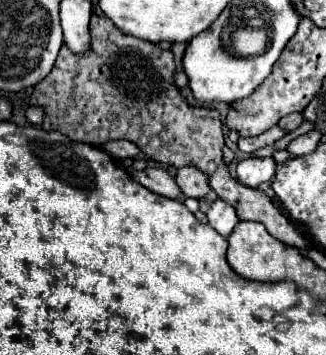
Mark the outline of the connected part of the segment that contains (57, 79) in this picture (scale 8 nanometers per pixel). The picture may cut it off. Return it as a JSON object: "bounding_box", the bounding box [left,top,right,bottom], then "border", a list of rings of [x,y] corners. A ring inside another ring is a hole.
{"bounding_box":[30,16,310,248],"border":[[[92,16],[92,50],[86,56],[74,56],[62,46],[54,70],[34,86],[30,104],[46,110],[42,128],[58,130],[70,140],[104,146],[112,140],[130,140],[156,162],[168,166],[198,166],[210,176],[218,196],[232,204],[240,220],[262,222],[268,232],[290,246],[308,248],[310,240],[294,226],[268,196],[260,190],[234,182],[222,160],[224,132],[220,116],[210,108],[192,108],[174,86],[174,56],[158,44],[122,34],[106,16]]]}

